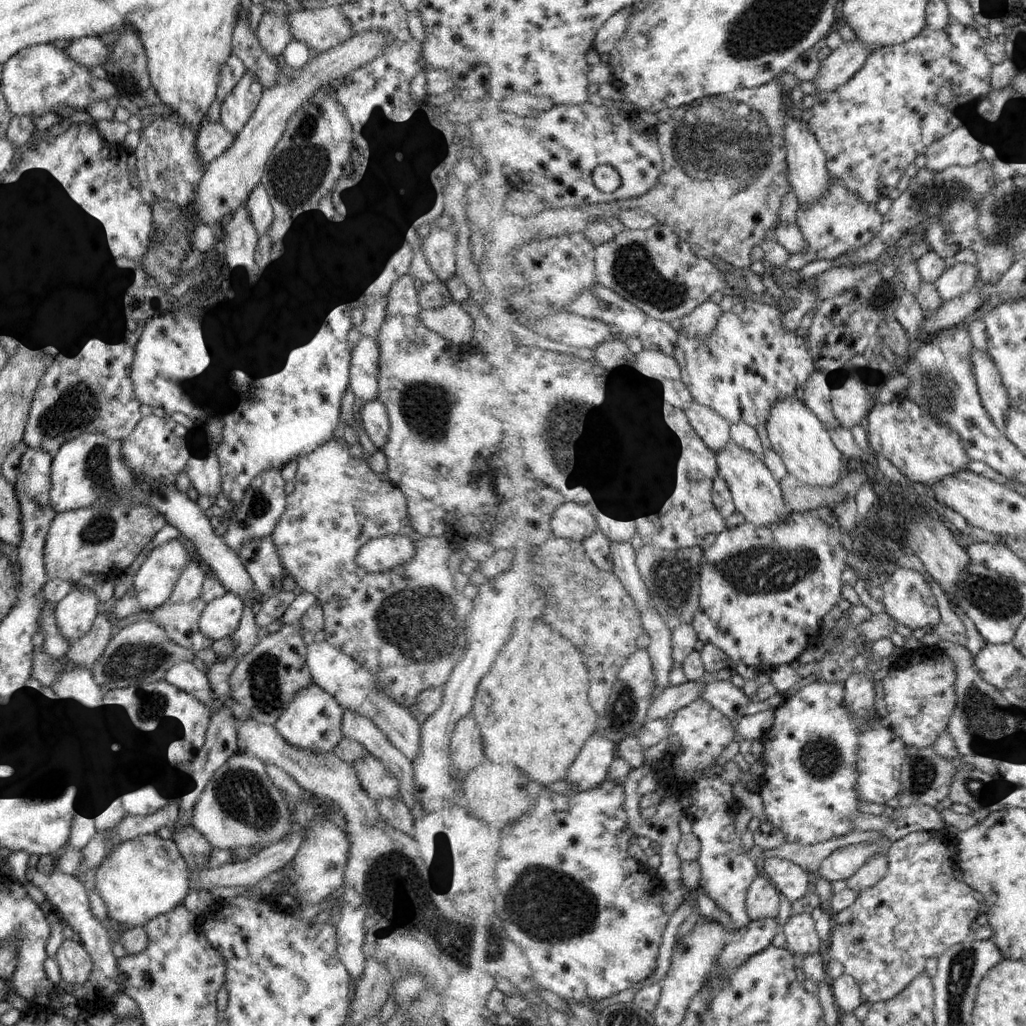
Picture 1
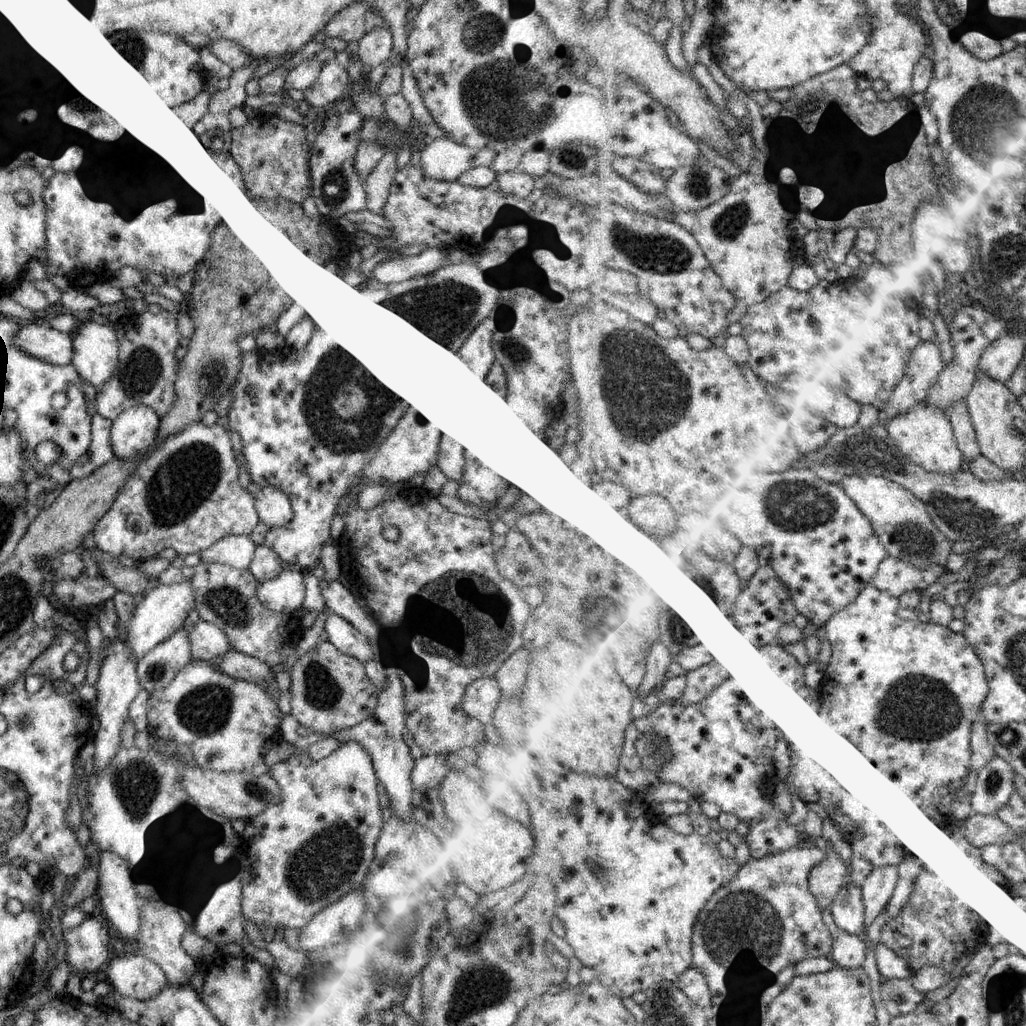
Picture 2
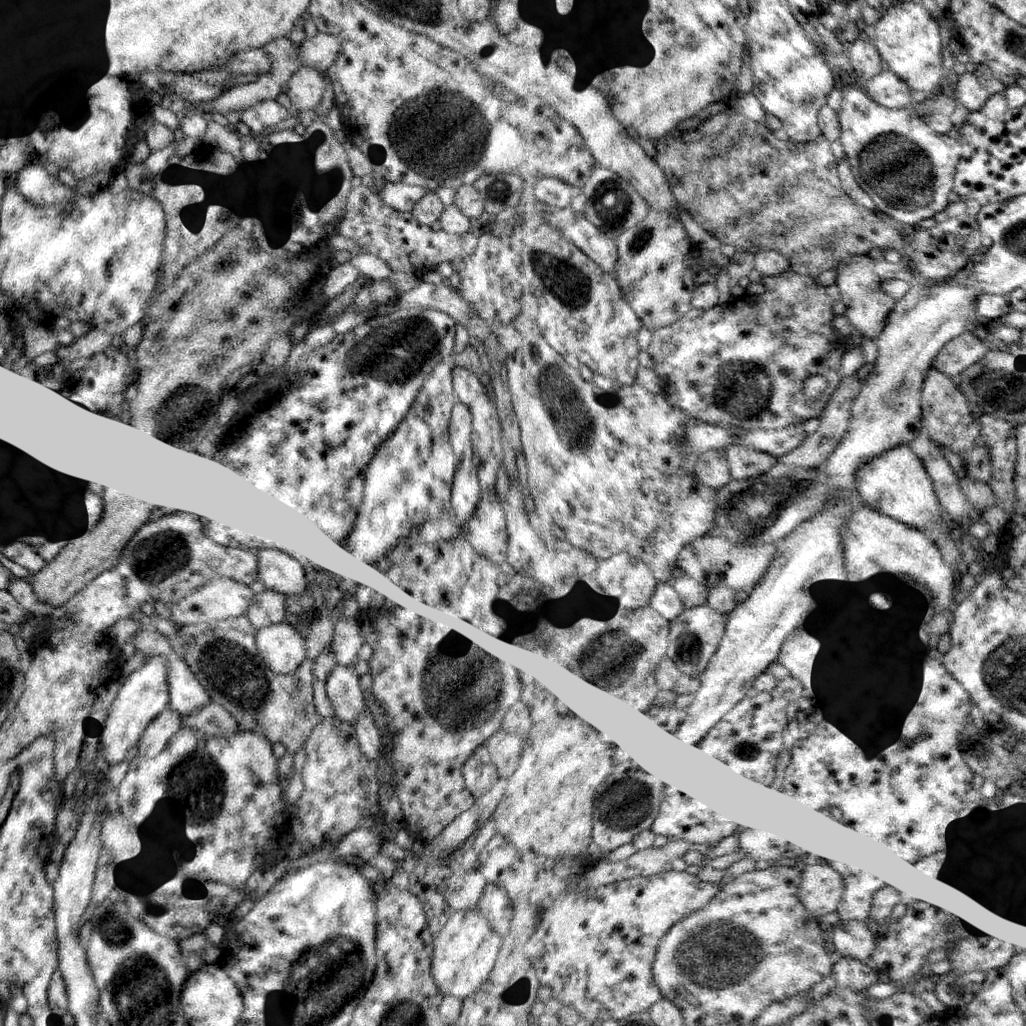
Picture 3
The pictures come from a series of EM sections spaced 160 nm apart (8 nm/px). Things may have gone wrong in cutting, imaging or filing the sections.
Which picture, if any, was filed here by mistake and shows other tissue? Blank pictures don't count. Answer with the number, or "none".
none

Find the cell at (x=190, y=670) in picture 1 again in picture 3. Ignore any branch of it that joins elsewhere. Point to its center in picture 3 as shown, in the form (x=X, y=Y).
(x=185, y=695)

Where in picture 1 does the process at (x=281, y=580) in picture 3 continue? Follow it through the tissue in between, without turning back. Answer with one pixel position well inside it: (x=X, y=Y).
(x=203, y=469)

